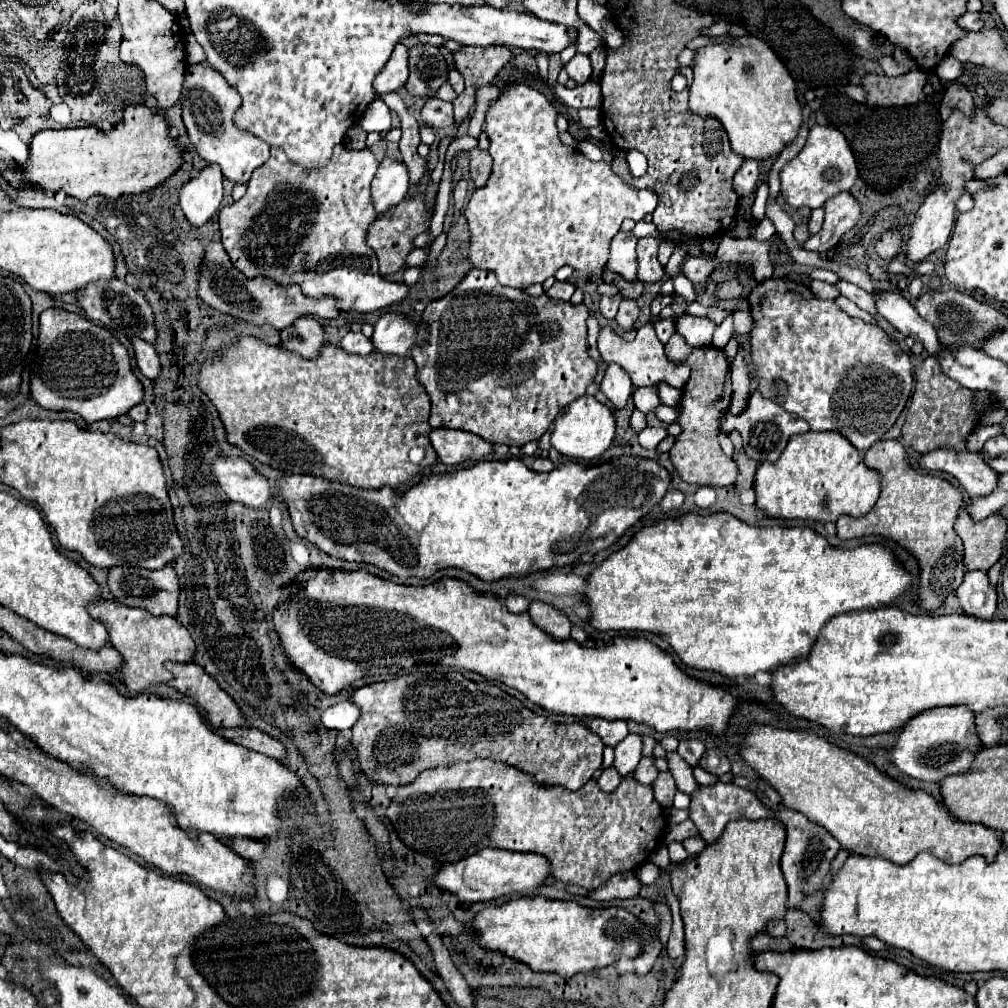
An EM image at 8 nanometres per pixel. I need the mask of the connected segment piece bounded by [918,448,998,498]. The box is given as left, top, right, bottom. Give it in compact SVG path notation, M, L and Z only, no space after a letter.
M936 448L918 458L920 468L952 474L964 490L974 496L990 494L998 484L998 474L988 468L978 452L956 452L954 448Z

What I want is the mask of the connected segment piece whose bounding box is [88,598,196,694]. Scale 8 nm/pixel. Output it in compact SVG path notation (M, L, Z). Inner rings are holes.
M100 598L96 604L88 606L90 614L98 618L106 630L110 644L120 652L122 664L120 674L124 686L132 694L140 694L152 684L164 684L168 682L168 670L166 662L192 662L192 656L196 652L196 644L190 638L190 632L172 616L152 616L144 612L142 608L130 608L106 598Z

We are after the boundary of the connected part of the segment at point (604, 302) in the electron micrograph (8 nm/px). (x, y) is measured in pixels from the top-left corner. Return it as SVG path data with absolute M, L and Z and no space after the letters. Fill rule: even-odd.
M616 294L616 296L602 296L600 302L598 302L598 310L604 318L614 318L616 312L618 312L618 304L622 302L622 296Z

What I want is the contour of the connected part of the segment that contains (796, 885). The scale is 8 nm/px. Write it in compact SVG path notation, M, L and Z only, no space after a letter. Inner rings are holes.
M780 810L774 812L774 816L784 822L788 832L786 848L782 854L782 872L788 882L788 906L798 908L798 904L806 896L822 890L822 882L830 874L830 862L840 850L840 842L836 842L836 838L830 832L826 832L826 828L822 828L816 822L810 822L804 814L796 810Z

